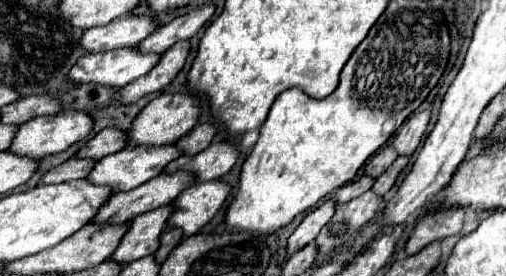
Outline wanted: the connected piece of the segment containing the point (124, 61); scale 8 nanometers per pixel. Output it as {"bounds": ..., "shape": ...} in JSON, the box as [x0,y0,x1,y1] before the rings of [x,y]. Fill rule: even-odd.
{"bounds":[70,46,160,86],"shape":[[[124,46],[110,52],[86,54],[70,70],[76,84],[126,86],[136,78],[148,74],[160,60],[160,54],[144,54],[138,46]]]}

